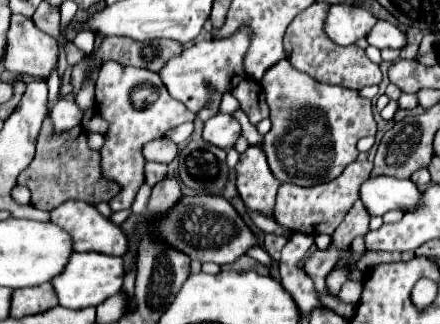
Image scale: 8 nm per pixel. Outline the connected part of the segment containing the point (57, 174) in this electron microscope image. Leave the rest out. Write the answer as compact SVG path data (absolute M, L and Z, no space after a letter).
M45 119L39 141L37 141L37 155L31 165L19 175L19 183L29 187L31 191L31 205L43 211L53 211L67 199L87 201L91 205L109 203L117 193L119 185L113 181L105 181L99 169L99 153L89 149L85 131L65 131L53 135L51 121Z

